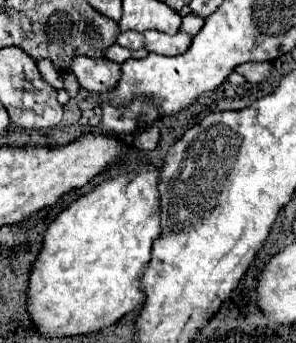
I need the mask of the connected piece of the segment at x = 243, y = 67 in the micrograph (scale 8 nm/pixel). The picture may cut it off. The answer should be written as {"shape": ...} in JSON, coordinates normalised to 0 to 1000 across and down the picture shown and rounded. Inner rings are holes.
{"shape":[[[828,181],[828,187],[807,187],[794,210],[828,222],[834,239],[889,239],[916,210],[916,187],[909,181]]]}

